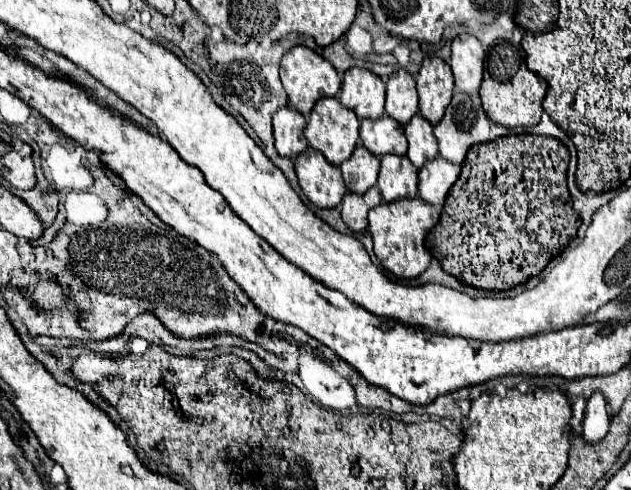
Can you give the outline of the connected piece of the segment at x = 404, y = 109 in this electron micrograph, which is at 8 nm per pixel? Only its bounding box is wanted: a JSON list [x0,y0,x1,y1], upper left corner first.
[385,69,417,125]

